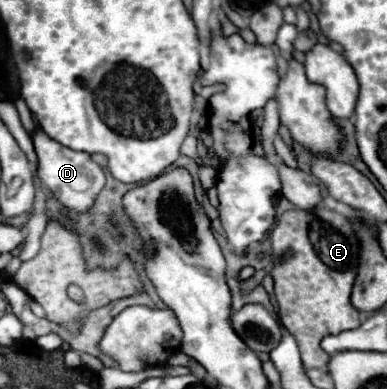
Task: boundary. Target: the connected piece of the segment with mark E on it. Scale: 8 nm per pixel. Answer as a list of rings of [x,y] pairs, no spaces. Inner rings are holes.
[[[318,204],[312,210],[284,212],[276,220],[270,242],[272,256],[280,258],[280,264],[270,270],[280,306],[280,322],[296,338],[304,368],[324,368],[328,356],[320,348],[322,336],[362,324],[362,314],[350,304],[350,292],[360,264],[358,236],[346,216]]]

